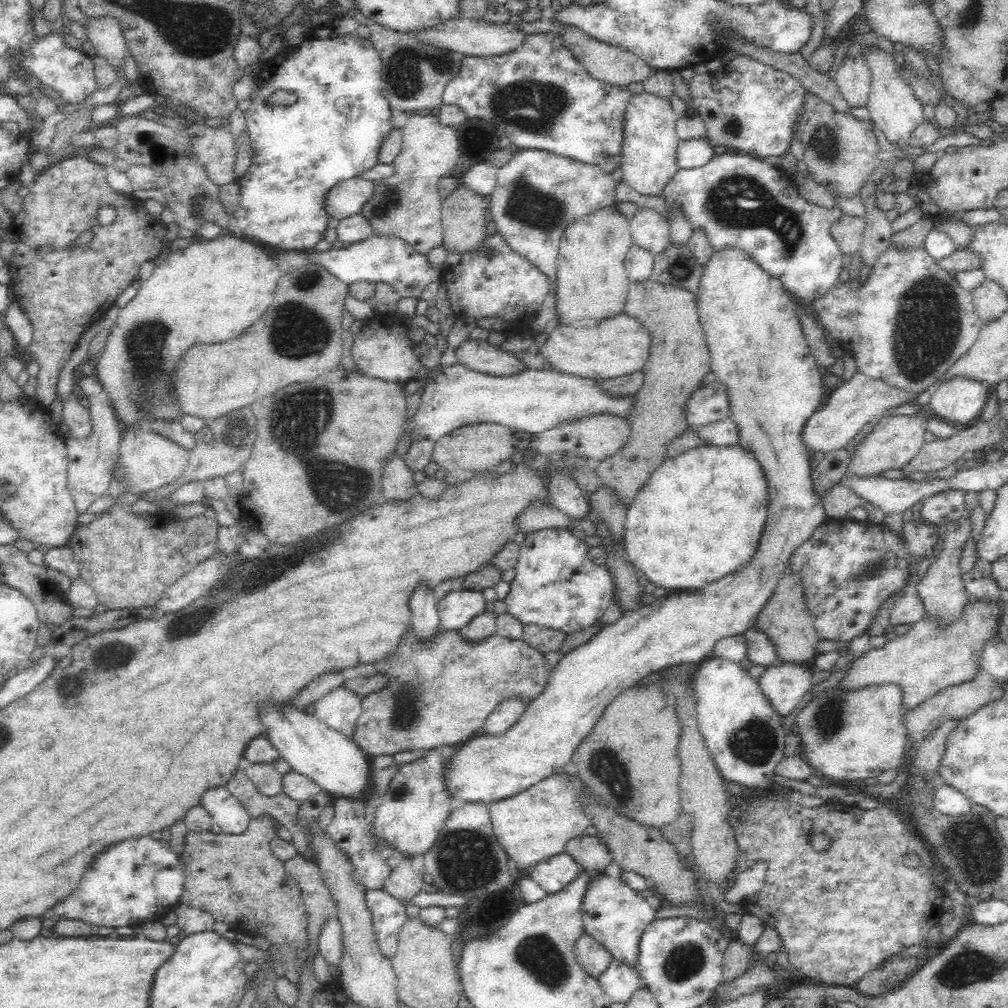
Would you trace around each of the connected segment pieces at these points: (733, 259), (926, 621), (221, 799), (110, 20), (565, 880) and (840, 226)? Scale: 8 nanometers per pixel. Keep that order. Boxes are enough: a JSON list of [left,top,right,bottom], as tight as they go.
[[443,249,827,804],[840,595,1004,713],[201,786,253,834],[84,16,127,68],[530,851,581,894],[830,214,865,255]]

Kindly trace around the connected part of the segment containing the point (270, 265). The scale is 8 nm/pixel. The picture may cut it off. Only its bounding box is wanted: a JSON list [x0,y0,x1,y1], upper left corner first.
[96,231,282,431]

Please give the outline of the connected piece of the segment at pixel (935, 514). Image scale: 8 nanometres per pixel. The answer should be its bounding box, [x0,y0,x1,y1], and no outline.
[920,490,965,525]

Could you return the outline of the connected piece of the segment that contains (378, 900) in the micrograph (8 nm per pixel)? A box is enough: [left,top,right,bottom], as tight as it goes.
[366,888,407,959]

